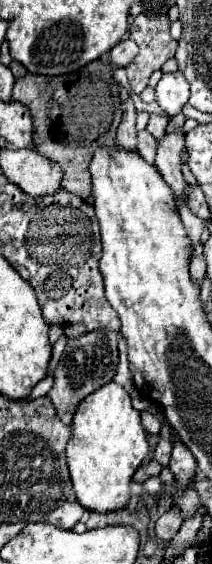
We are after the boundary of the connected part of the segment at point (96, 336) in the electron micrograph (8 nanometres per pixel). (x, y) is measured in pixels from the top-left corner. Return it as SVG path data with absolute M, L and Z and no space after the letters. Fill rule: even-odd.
M96 329L90 333L84 333L82 337L76 339L68 339L64 355L58 363L58 367L54 369L52 377L54 377L54 387L50 389L48 397L52 399L58 417L70 425L76 405L90 393L94 393L96 389L100 389L102 385L110 383L116 367L118 367L118 333L116 331L108 331L108 329Z

